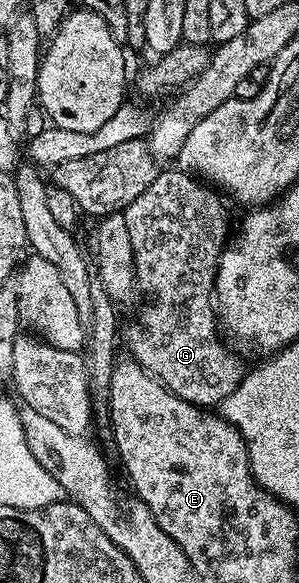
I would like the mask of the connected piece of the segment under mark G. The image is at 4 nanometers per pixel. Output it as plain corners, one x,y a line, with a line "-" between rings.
158,171
155,182
151,182
151,186
123,210
125,225
131,230
137,287
140,295
149,299
141,312
141,324
131,325
126,332
124,329
123,340
129,343
128,355
150,376
156,376
164,388
174,396
209,410
219,406
227,394
241,385
247,371
240,358
212,332
213,324
215,328
219,320
215,311
217,261
227,247
229,212
220,200
222,197
212,187
188,172
172,171

